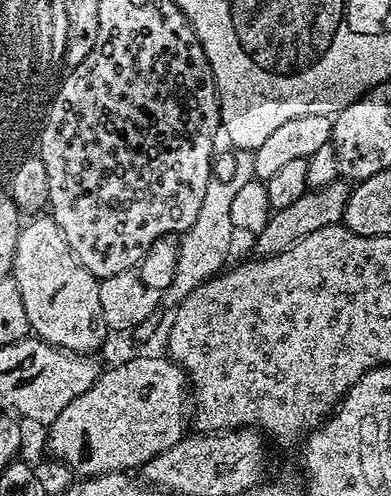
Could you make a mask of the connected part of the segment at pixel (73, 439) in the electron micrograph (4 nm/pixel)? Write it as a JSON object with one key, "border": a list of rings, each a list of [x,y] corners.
{"border":[[[160,355],[160,357],[135,357],[132,361],[123,361],[120,365],[115,365],[112,369],[104,368],[100,372],[98,379],[93,383],[93,387],[89,391],[85,391],[81,395],[77,395],[77,399],[73,399],[69,403],[69,407],[65,407],[65,411],[61,411],[61,415],[57,415],[57,419],[52,421],[47,433],[47,449],[52,458],[56,461],[64,461],[66,465],[74,468],[76,474],[82,475],[84,478],[98,477],[100,473],[121,473],[124,471],[138,470],[145,463],[149,463],[149,459],[153,459],[153,455],[161,455],[161,451],[169,451],[169,447],[173,447],[185,436],[183,429],[183,416],[189,413],[189,378],[183,372],[180,365],[176,365],[170,357]]]}

